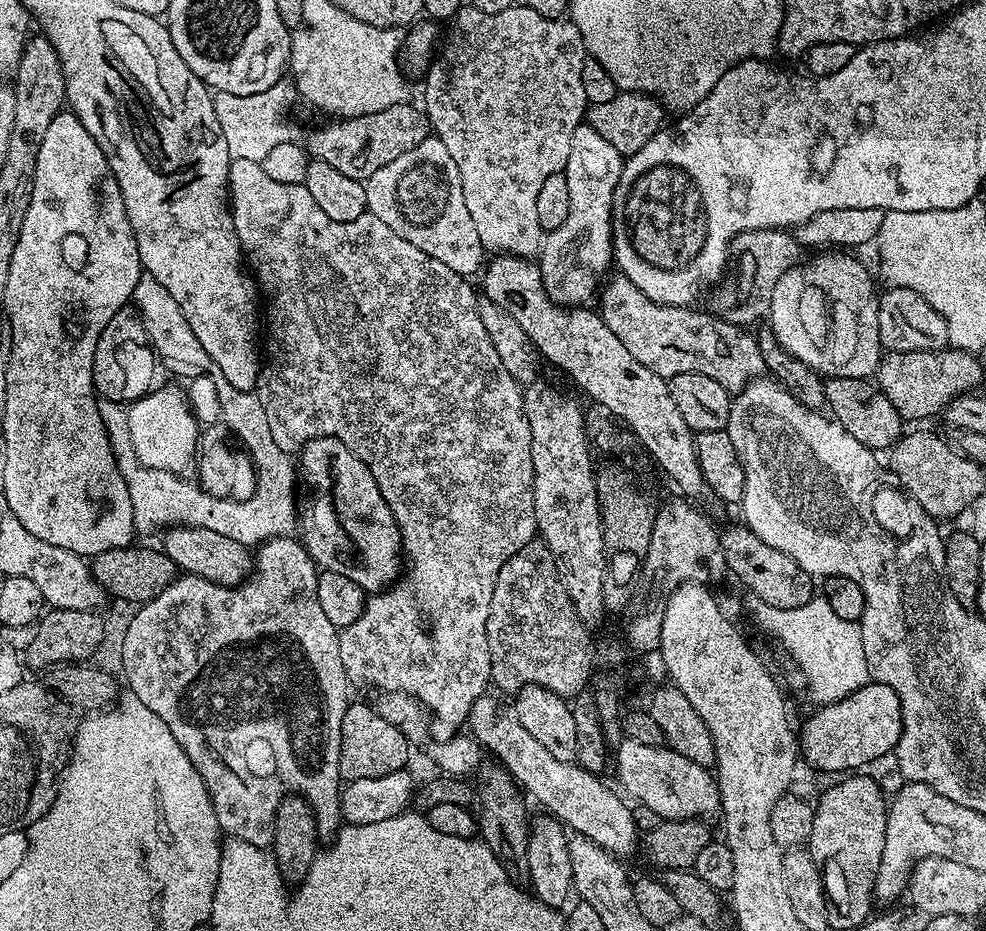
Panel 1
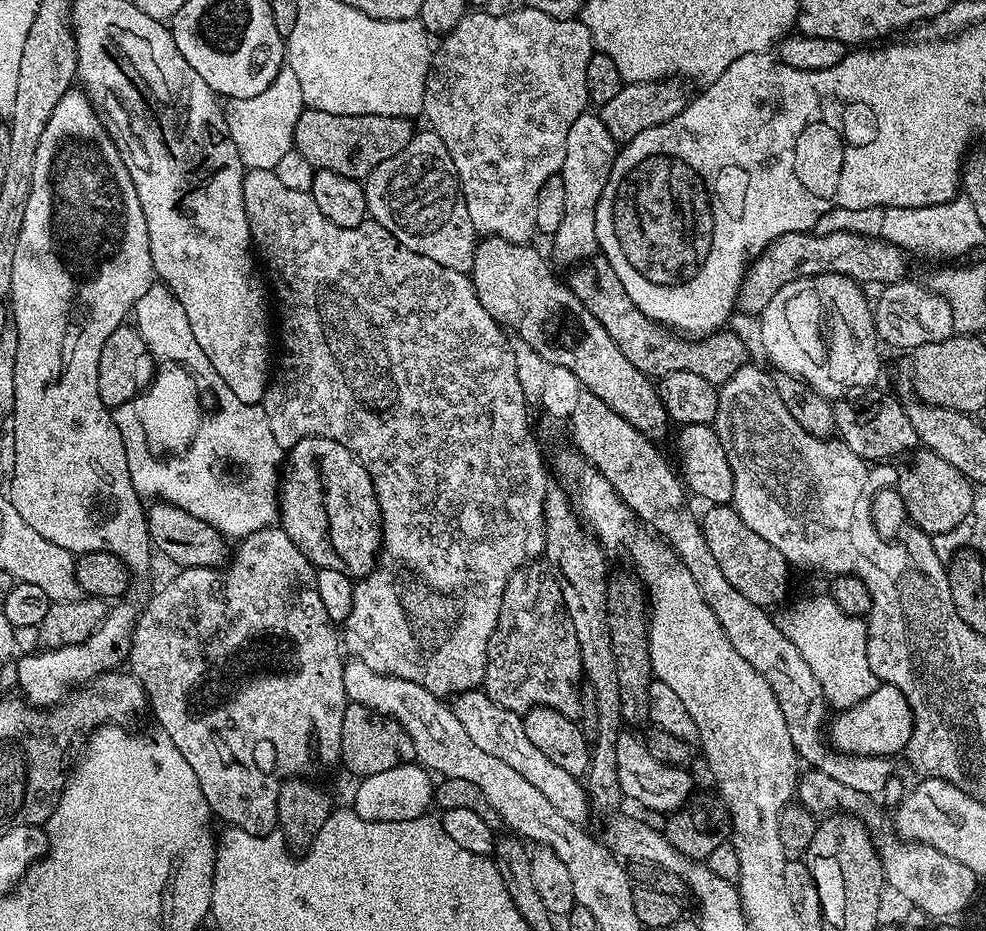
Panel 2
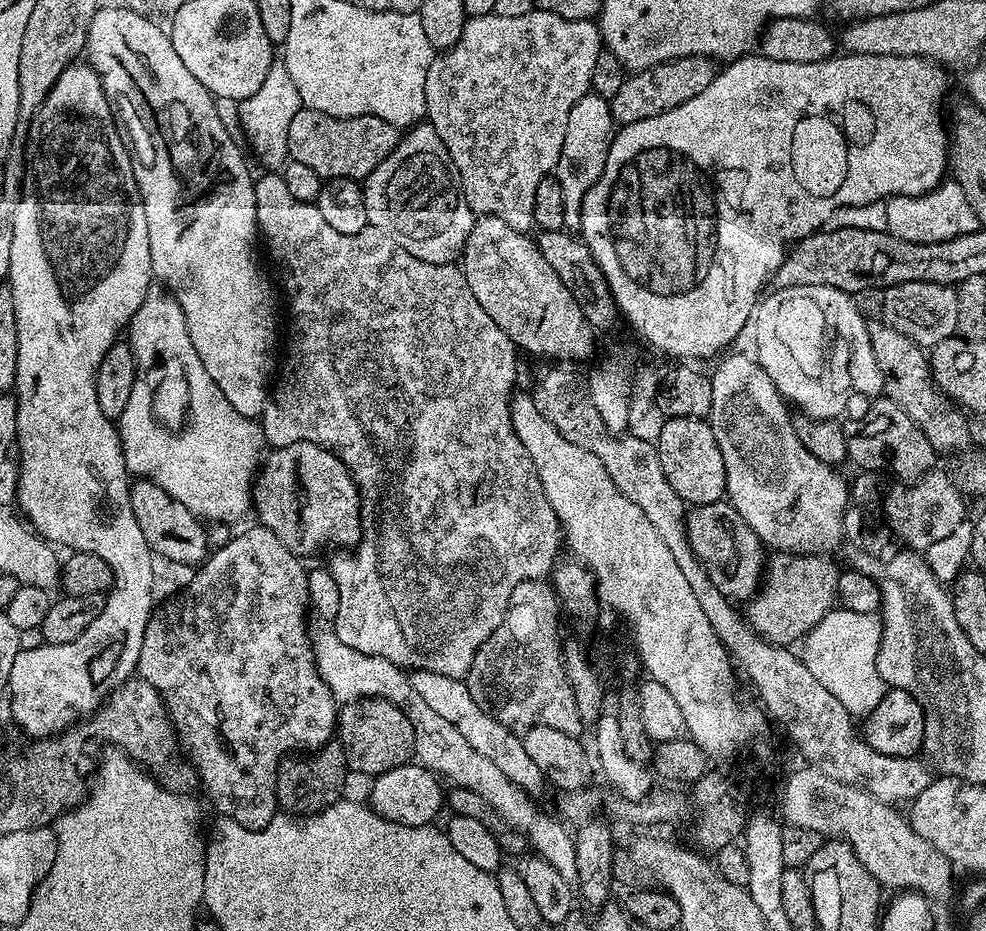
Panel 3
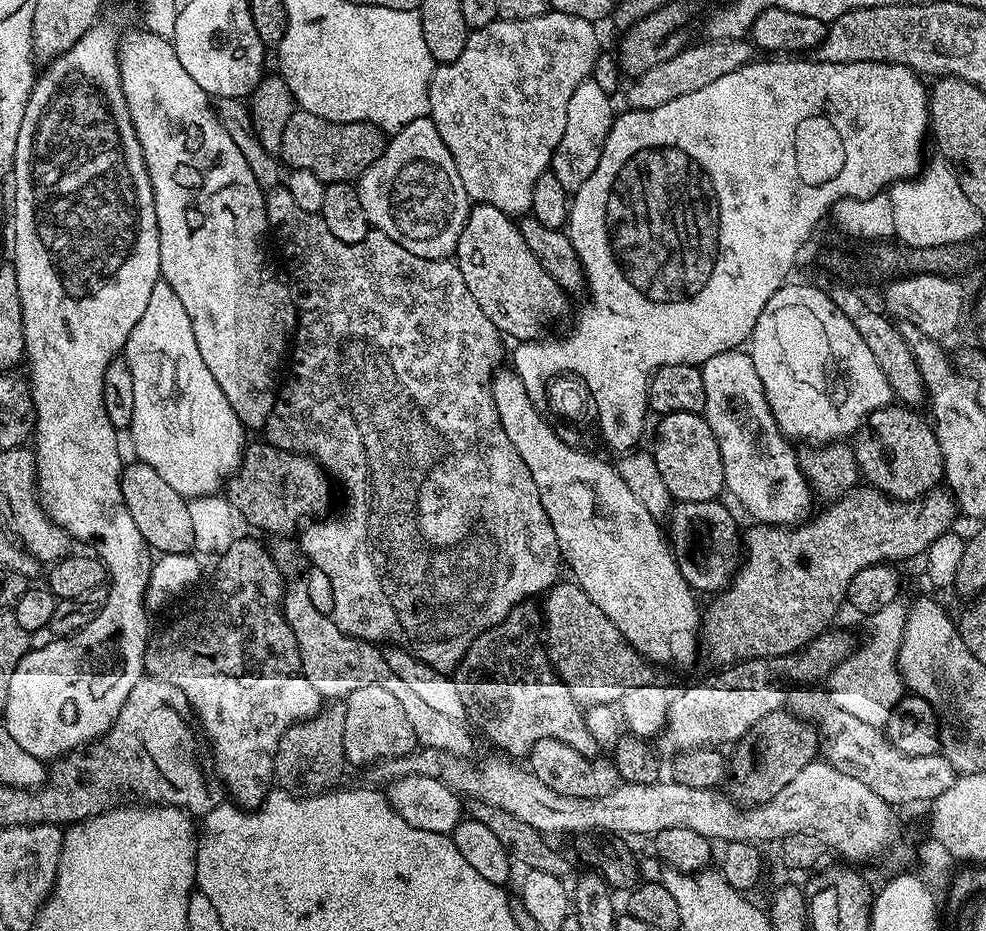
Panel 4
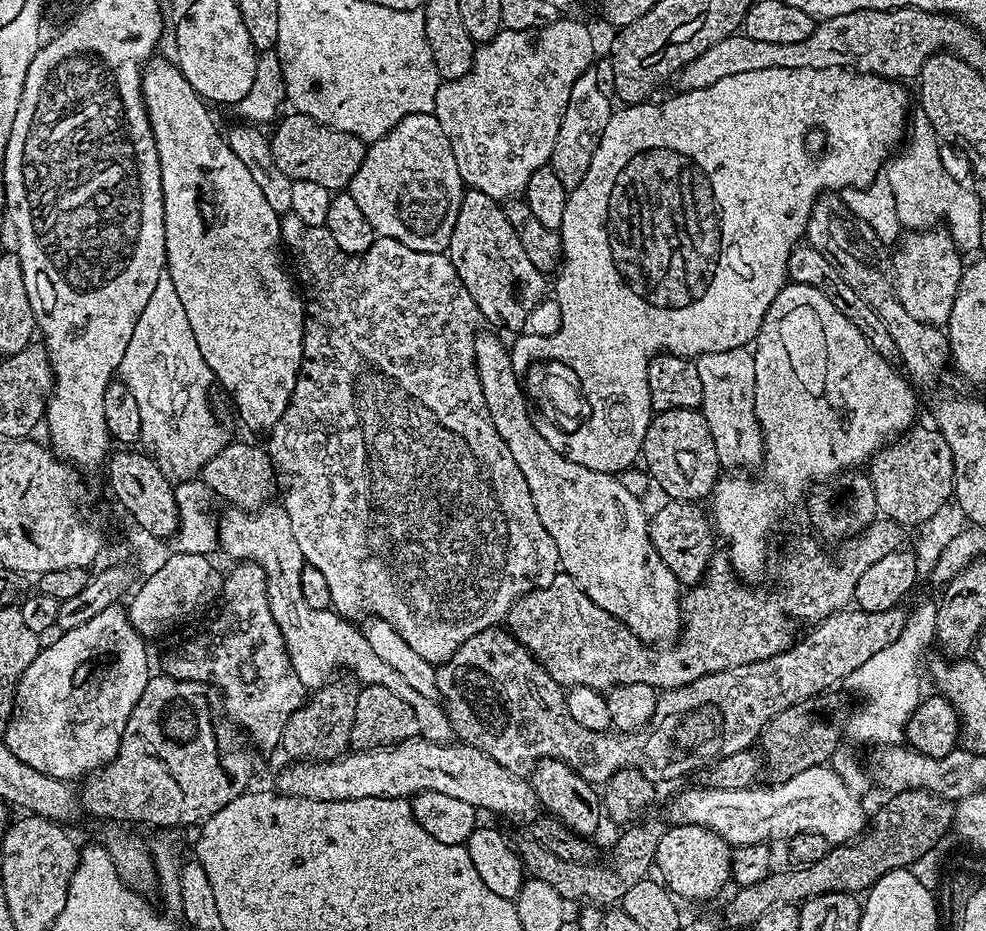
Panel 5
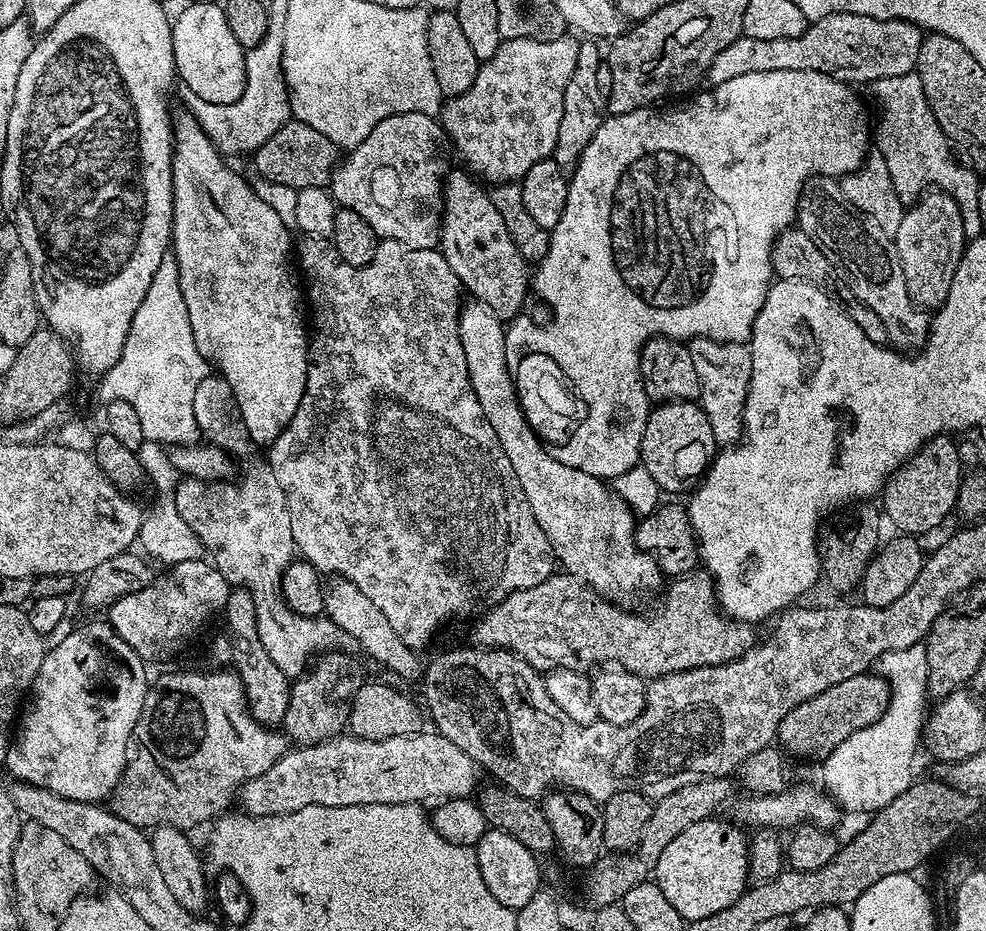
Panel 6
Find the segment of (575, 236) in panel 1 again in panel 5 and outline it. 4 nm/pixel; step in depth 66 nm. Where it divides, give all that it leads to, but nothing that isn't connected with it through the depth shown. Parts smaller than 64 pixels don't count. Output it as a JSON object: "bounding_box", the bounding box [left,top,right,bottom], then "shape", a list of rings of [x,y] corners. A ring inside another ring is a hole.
{"bounding_box":[550,71,613,190],"shape":[[[595,71],[581,74],[578,82],[574,82],[574,90],[570,90],[570,102],[566,102],[566,114],[562,114],[562,126],[558,126],[558,142],[554,142],[554,154],[550,161],[550,167],[558,174],[562,186],[571,190],[578,186],[578,182],[582,182],[582,178],[586,178],[586,170],[590,170],[590,158],[594,158],[602,130],[606,130],[606,122],[612,117],[613,111],[613,101],[602,94]]]}

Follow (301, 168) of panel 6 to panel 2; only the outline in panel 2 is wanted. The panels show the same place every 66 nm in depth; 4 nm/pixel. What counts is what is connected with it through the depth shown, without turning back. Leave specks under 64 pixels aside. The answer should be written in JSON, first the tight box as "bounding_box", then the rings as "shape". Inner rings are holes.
{"bounding_box":[294,107,414,182],"shape":[[[305,107],[294,127],[294,148],[317,170],[334,170],[334,174],[363,182],[382,162],[406,150],[414,135],[412,124],[406,116],[335,116]]]}

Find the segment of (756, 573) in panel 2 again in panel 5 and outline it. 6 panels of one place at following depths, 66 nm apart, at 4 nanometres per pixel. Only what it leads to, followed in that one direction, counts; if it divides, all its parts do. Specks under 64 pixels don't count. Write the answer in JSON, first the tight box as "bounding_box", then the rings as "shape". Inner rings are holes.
{"bounding_box":[648,500,718,586],"shape":[[[690,500],[663,501],[664,505],[655,513],[651,513],[648,521],[650,542],[654,542],[654,550],[658,550],[658,558],[670,566],[670,574],[678,578],[682,586],[693,586],[700,583],[711,562],[712,553],[717,551],[718,536],[709,513],[700,509],[699,503]]]}

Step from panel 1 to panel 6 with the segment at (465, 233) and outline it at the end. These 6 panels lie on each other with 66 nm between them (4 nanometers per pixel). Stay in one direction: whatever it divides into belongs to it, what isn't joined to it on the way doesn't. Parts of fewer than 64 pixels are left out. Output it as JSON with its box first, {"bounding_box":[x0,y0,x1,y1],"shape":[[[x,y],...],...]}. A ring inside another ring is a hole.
{"bounding_box":[331,112,450,248],"shape":[[[417,112],[394,114],[378,122],[367,138],[337,164],[332,173],[331,194],[339,207],[354,210],[354,214],[362,214],[362,218],[366,218],[366,222],[370,222],[376,231],[377,237],[397,240],[411,248],[436,248],[440,242],[441,216],[444,212],[442,181],[450,172],[448,152],[448,133],[437,117]]]}

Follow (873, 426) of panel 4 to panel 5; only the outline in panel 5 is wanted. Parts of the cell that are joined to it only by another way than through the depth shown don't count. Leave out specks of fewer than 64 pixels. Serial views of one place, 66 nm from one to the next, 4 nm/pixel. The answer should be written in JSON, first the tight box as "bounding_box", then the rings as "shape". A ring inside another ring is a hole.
{"bounding_box":[867,426,954,528],"shape":[[[913,426],[880,449],[867,465],[877,511],[904,528],[923,525],[954,496],[954,454],[935,427]]]}

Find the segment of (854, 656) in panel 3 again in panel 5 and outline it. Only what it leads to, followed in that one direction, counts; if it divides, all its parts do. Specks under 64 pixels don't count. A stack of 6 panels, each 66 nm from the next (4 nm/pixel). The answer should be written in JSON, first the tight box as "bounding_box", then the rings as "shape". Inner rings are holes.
{"bounding_box":[842,604,936,746],"shape":[[[924,604],[916,612],[916,617],[909,619],[902,634],[890,646],[878,650],[867,662],[862,662],[842,682],[856,696],[861,696],[865,704],[856,712],[856,725],[852,732],[860,740],[879,746],[900,746],[905,743],[904,728],[910,714],[920,704],[920,659],[936,635],[936,604]]]}

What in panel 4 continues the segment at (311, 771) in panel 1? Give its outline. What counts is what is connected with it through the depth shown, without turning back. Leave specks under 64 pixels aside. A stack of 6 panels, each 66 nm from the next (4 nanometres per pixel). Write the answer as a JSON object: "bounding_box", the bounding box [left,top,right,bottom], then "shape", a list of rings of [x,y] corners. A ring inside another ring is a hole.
{"bounding_box":[144,538,322,810],"shape":[[[238,538],[215,564],[212,589],[204,605],[193,612],[182,613],[173,624],[149,635],[144,651],[144,670],[147,675],[168,682],[186,696],[203,739],[205,736],[212,747],[216,772],[233,796],[229,797],[239,807],[255,810],[264,803],[264,797],[273,783],[272,763],[276,760],[282,734],[286,734],[290,726],[309,720],[315,712],[320,711],[322,698],[304,677],[298,642],[284,617],[282,605],[286,579],[277,557],[256,540]]]}

